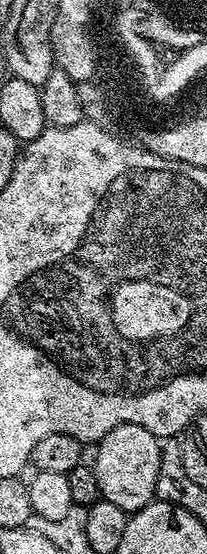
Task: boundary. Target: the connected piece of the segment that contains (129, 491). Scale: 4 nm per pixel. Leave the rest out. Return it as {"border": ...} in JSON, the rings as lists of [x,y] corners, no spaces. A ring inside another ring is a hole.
{"border":[[[124,424],[115,426],[115,430],[108,432],[96,448],[95,471],[99,478],[102,500],[115,502],[115,506],[119,506],[130,514],[153,503],[157,495],[157,479],[161,461],[161,444],[158,437],[143,430],[143,426]]]}

